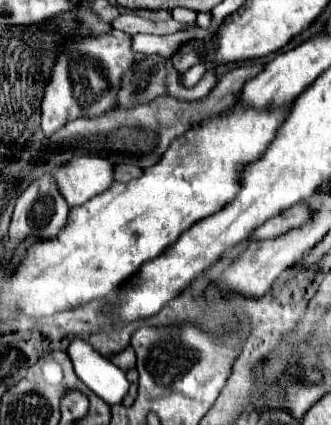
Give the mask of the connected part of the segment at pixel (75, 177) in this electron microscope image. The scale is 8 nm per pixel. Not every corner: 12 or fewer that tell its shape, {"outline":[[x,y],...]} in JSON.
{"outline":[[72,158],[54,170],[68,208],[112,184],[112,164]]}

